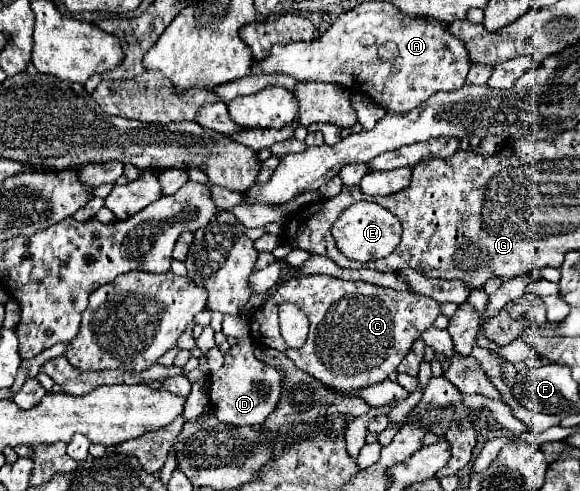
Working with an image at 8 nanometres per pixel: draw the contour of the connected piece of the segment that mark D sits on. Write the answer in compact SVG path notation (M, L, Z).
M250 336L240 338L236 346L232 346L224 354L224 364L218 372L210 374L210 410L224 424L232 426L260 426L276 408L280 398L282 372L266 366L264 362L254 358L254 342Z

